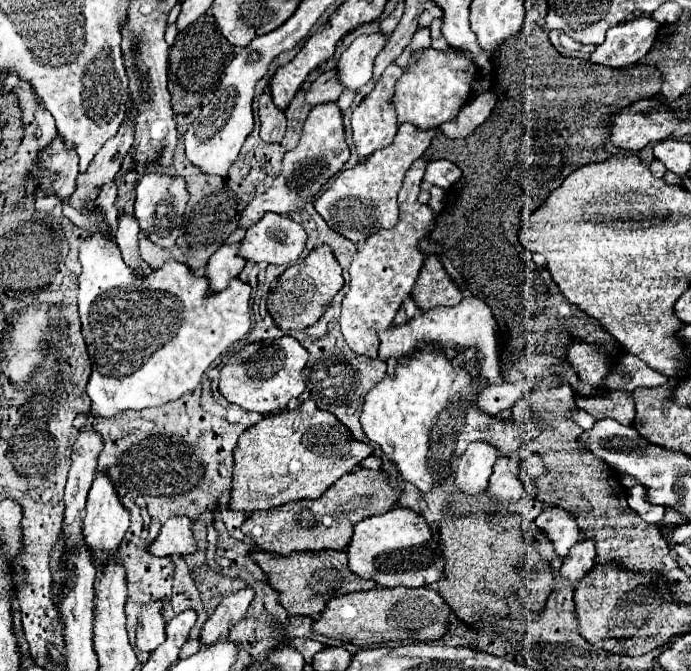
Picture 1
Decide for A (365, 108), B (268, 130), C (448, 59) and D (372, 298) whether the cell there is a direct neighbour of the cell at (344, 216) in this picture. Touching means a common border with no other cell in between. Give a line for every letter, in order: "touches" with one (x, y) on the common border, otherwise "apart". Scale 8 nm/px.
A: touches (385, 146)
B: apart
C: touches (416, 127)
D: touches (397, 205)

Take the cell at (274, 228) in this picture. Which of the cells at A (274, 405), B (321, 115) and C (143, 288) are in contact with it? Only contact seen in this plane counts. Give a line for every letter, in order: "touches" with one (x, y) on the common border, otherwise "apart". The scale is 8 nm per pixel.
A: apart
B: touches (264, 214)
C: touches (239, 254)

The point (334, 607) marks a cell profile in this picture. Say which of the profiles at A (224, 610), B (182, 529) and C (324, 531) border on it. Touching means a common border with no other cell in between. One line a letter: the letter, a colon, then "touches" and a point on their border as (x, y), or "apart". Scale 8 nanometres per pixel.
A: apart
B: apart
C: apart

